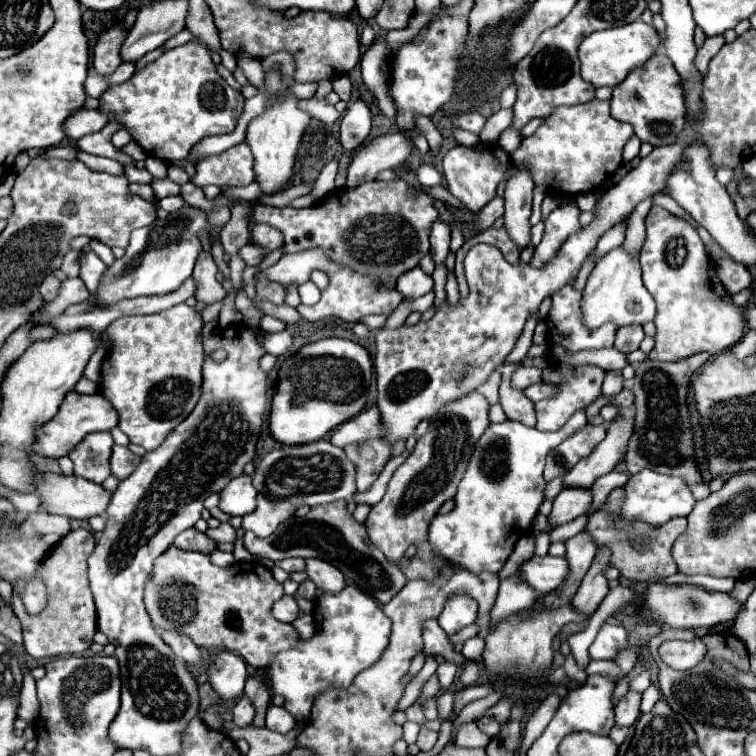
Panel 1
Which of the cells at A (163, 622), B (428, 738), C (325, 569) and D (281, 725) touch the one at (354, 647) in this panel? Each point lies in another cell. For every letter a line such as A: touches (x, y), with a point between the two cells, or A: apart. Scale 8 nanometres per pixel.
A: touches (280, 651)
B: apart
C: touches (335, 593)
D: touches (289, 713)

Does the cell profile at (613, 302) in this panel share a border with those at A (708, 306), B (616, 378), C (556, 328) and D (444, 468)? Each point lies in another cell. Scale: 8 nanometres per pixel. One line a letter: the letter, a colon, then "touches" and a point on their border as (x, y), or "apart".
A: touches (646, 289)
B: apart
C: touches (583, 317)
D: apart

